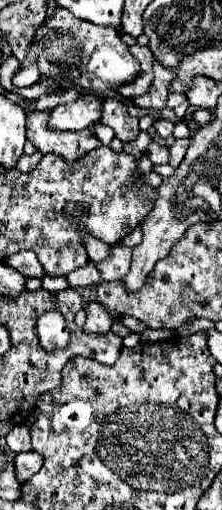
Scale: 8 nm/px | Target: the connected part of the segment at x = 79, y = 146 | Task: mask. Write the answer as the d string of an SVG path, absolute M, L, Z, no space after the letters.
M31 112L27 114L27 140L31 140L41 154L53 152L73 162L101 144L107 146L113 140L113 130L103 124L93 124L85 130L61 132L45 128L45 112Z

